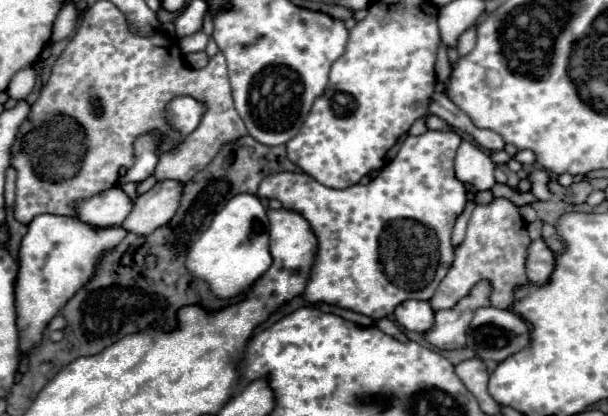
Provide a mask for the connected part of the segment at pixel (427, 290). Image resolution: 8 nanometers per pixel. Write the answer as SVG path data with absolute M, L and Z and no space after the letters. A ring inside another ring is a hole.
M430 130L422 136L406 136L396 158L376 178L368 184L354 184L344 190L328 188L304 172L278 172L262 180L256 196L276 198L286 210L298 212L318 240L310 278L302 292L306 302L336 304L378 320L392 314L404 300L430 300L434 296L454 260L450 236L468 200L464 184L454 176L454 154L460 142L462 138L456 132Z

